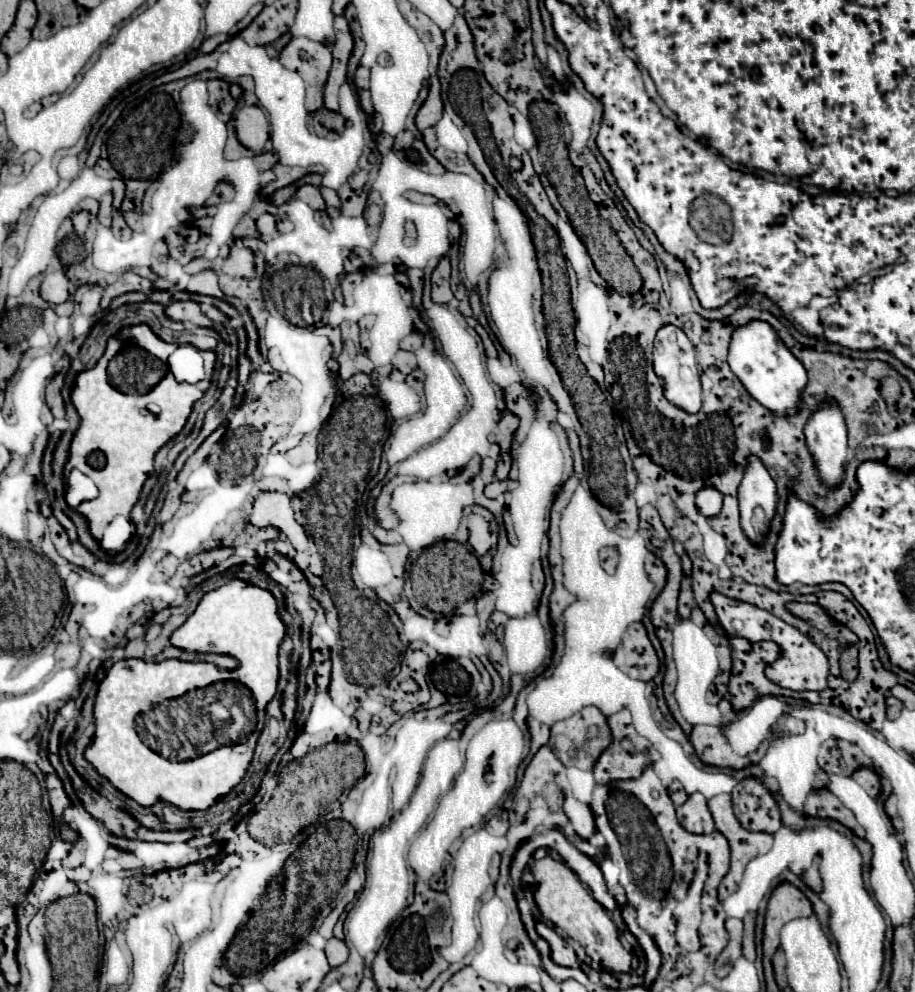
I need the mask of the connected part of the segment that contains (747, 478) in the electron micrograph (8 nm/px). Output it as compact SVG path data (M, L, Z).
M748 456L744 478L738 488L742 530L754 544L762 544L770 520L776 514L776 484L758 456Z

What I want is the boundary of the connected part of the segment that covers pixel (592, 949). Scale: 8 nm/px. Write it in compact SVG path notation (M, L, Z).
M546 856L542 860L536 860L532 866L534 882L536 882L536 904L546 920L550 920L558 930L568 934L572 940L576 940L588 956L602 964L610 972L628 972L632 964L632 954L622 946L618 928L610 920L604 906L600 906L588 886L580 882L580 878L570 870L564 862L554 860L552 856Z

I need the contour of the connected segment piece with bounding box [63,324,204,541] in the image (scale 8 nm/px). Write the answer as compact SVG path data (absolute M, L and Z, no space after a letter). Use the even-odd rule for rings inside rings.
M146 324L132 326L132 328L126 328L124 332L116 334L114 338L110 338L108 348L106 348L104 356L98 360L98 364L92 370L80 372L76 378L71 401L74 402L74 406L80 414L80 428L70 444L70 460L68 460L68 464L65 464L63 473L66 476L74 468L94 480L94 484L98 488L98 496L90 502L82 502L78 506L78 510L88 518L88 524L92 526L92 536L98 541L102 539L104 528L112 522L114 516L118 516L118 514L130 516L130 510L138 502L140 490L142 490L148 474L154 468L152 462L154 462L156 452L184 428L194 402L198 398L202 398L202 394L204 394L200 384L186 384L186 382L180 384L168 370L164 356L170 356L174 352L174 348L176 348L174 344L168 344L168 342L160 340L158 336L154 336ZM152 402L160 408L160 414L148 410L148 404L152 404Z

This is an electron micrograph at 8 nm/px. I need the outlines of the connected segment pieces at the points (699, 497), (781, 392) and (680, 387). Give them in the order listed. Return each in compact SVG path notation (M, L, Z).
M712 486L700 488L698 494L696 494L696 508L704 516L716 516L722 508L722 494Z
M750 320L746 326L738 326L730 340L728 354L730 370L740 378L744 388L756 398L760 404L776 410L776 414L794 414L800 404L800 394L808 382L806 370L802 362L786 348L786 344L778 338L774 328L762 320Z
M672 324L662 326L656 332L654 340L654 372L658 378L664 380L664 394L666 398L674 404L680 406L682 410L688 410L690 414L696 414L702 406L702 388L700 388L700 366L694 360L694 348L690 340L686 338L684 330Z

